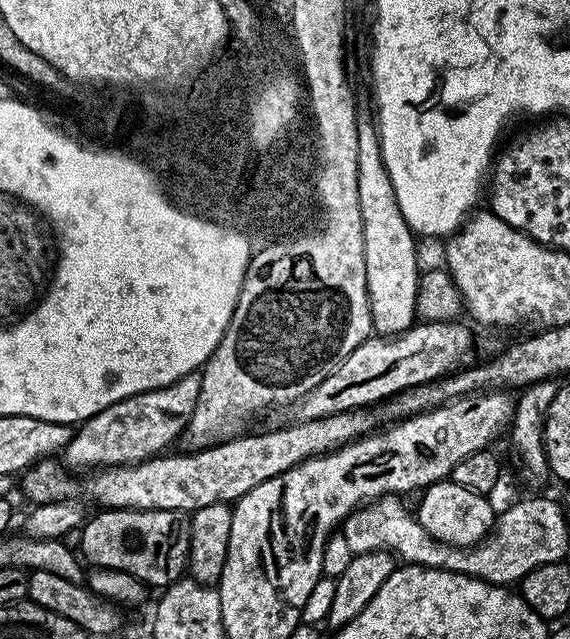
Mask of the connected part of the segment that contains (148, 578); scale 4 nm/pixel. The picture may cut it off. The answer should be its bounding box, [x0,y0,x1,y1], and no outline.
[79,508,190,590]

